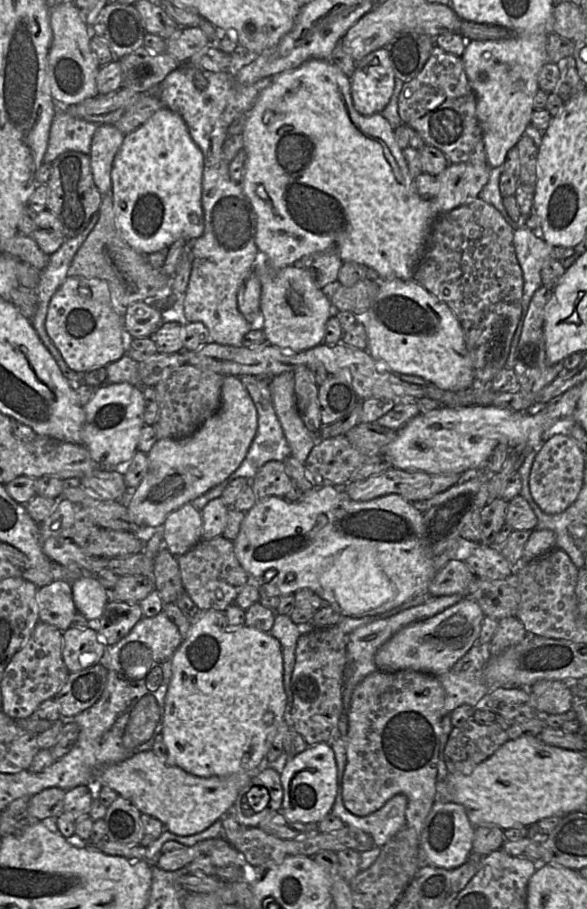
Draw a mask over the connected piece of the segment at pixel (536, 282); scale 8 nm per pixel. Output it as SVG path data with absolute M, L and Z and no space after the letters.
M516 228L513 242L524 281L520 317L522 319L526 316L534 293L542 286L540 272L546 261L554 259L554 250L551 245L527 228Z

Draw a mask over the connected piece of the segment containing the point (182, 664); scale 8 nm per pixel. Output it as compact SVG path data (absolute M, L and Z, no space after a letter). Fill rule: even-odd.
M213 609L200 611L197 618L190 620L191 626L187 637L183 639L172 658L172 676L165 697L161 735L167 747L166 762L168 765L178 766L189 774L203 778L252 771L266 757L269 745L276 733L275 730L278 728L285 714L287 695L283 684L283 655L281 644L269 632L260 631L254 627L248 627L245 624L230 625L223 611ZM267 711L271 711L274 714L274 722L272 724L268 724L264 720L264 714Z

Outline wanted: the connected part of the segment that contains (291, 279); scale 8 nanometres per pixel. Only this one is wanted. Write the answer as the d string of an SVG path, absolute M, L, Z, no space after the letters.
M260 251L253 272L261 283L260 328L267 344L286 352L301 352L323 343L326 323L335 312L328 292L316 285L310 272L293 265L276 269Z

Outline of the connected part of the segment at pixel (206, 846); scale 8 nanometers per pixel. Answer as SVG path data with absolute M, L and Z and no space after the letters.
M216 838L198 842L191 847L186 847L175 841L168 841L162 846L156 865L165 871L182 869L196 858L206 856L214 844L216 844Z

